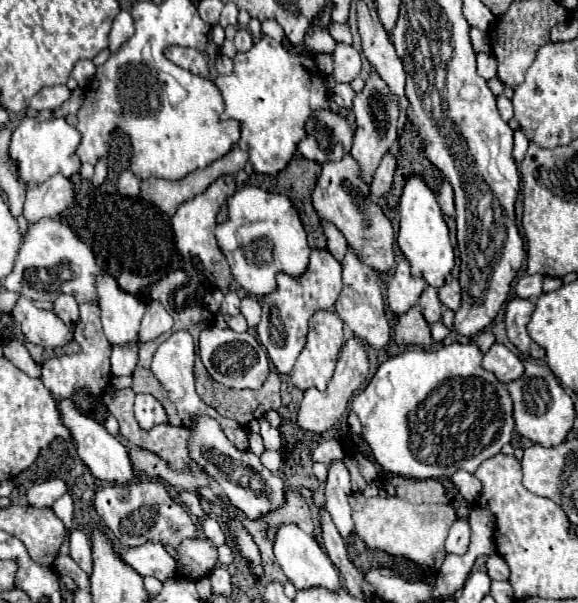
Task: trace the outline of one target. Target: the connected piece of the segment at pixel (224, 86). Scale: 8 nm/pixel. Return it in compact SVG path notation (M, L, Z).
M262 37L246 53L236 53L234 71L228 77L218 75L216 87L226 105L220 119L222 121L236 119L240 123L240 139L236 145L242 147L242 151L246 151L250 155L248 161L252 163L254 171L268 173L268 175L276 175L278 171L282 171L288 165L288 161L292 159L292 155L296 151L298 141L302 141L306 137L304 125L310 119L310 113L320 107L328 109L328 89L324 87L324 77L318 73L312 57L310 55L292 55L284 45L276 43L270 37Z

